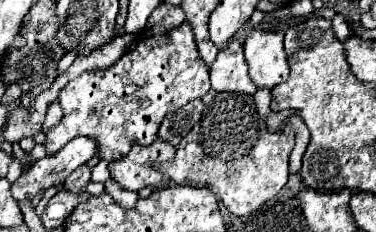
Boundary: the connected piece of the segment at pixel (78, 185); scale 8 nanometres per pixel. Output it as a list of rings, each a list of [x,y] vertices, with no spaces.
[[[79,166],[75,172],[69,174],[69,178],[65,180],[65,190],[69,190],[71,194],[81,194],[85,192],[85,186],[89,184],[89,174],[91,170],[87,166]]]

